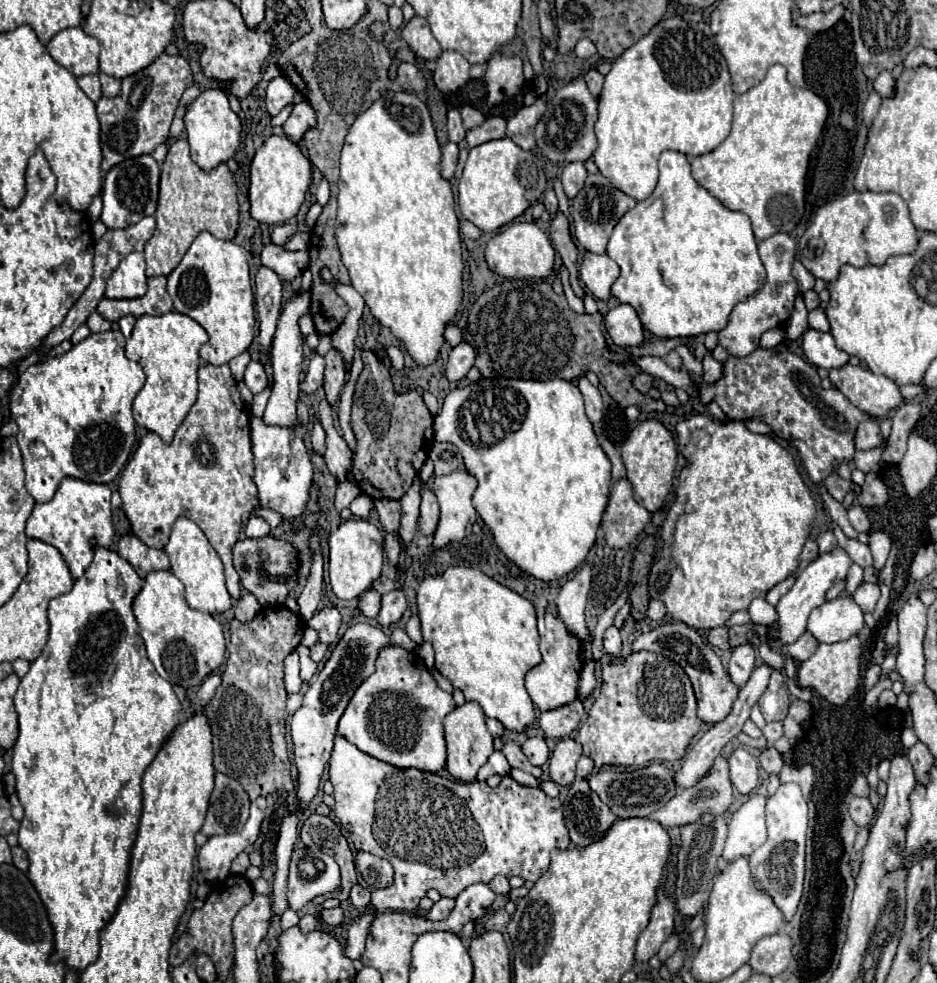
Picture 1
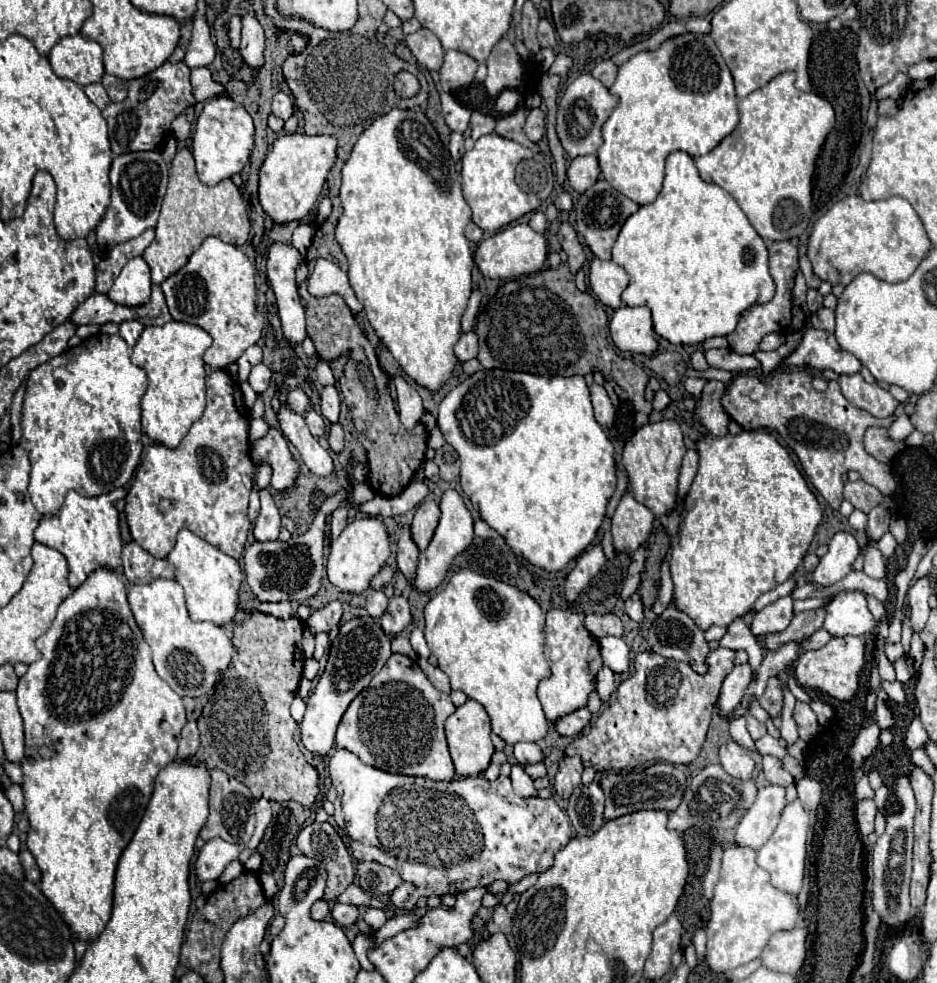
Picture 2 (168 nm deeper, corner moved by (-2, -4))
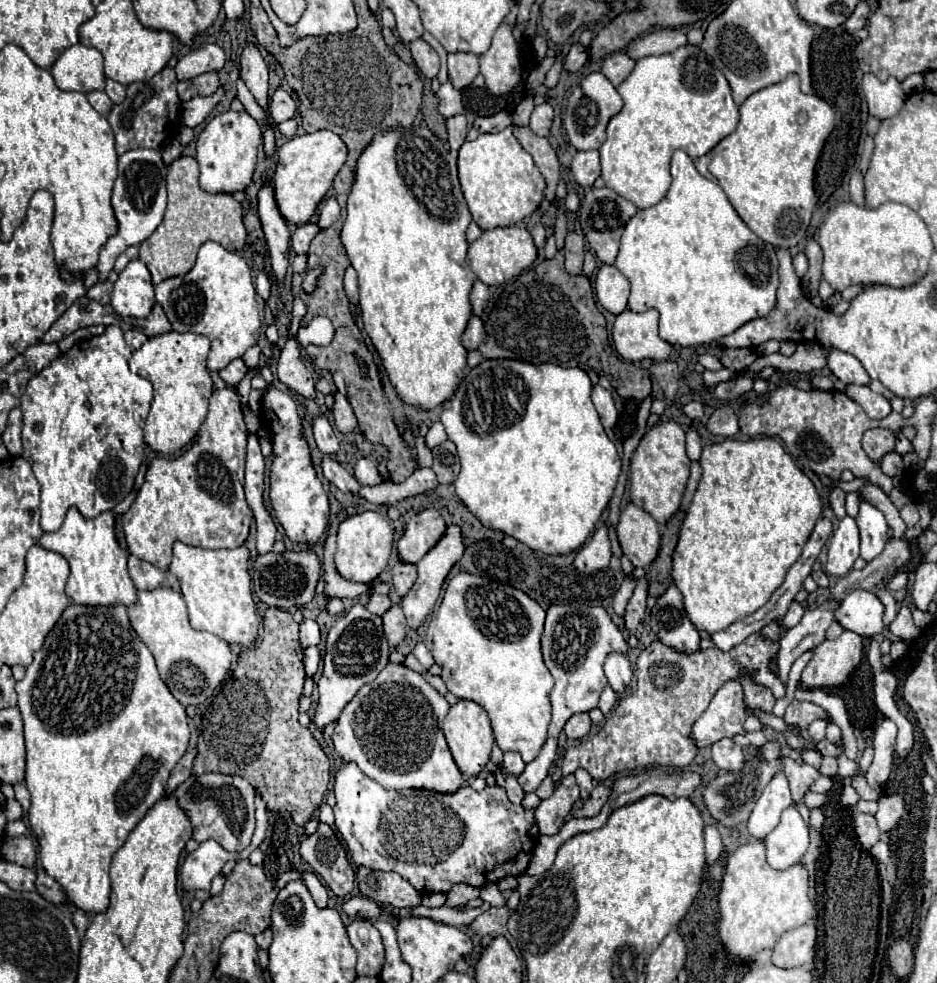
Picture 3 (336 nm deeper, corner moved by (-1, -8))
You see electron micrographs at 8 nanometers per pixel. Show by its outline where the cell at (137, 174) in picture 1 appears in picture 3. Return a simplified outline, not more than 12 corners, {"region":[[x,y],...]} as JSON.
{"region":[[159,151],[119,157],[117,233],[99,253],[99,281],[117,255],[161,223],[167,165]]}

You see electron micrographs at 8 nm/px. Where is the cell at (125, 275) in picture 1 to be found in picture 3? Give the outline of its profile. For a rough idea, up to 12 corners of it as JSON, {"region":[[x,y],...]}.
{"region":[[139,259],[113,283],[121,317],[147,317],[153,303],[149,269]]}

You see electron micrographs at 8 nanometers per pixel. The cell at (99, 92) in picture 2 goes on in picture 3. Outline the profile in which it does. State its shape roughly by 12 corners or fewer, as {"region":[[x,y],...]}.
{"region":[[105,91],[87,93],[89,103],[101,115],[107,115],[113,107]]}

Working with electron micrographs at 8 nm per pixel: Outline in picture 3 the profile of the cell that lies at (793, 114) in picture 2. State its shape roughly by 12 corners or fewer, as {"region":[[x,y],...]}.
{"region":[[769,85],[695,159],[747,227],[791,249],[820,204],[833,109]]}

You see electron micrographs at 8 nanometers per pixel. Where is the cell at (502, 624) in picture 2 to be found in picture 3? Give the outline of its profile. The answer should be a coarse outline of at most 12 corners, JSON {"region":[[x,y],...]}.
{"region":[[459,573],[425,645],[501,751],[537,757],[553,677],[545,611]]}

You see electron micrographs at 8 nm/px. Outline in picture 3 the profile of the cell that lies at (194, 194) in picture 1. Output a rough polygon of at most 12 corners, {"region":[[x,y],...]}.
{"region":[[193,157],[169,165],[169,203],[141,243],[153,285],[185,275],[199,245],[245,245],[241,203],[199,187]]}

